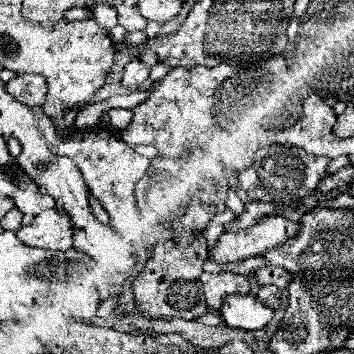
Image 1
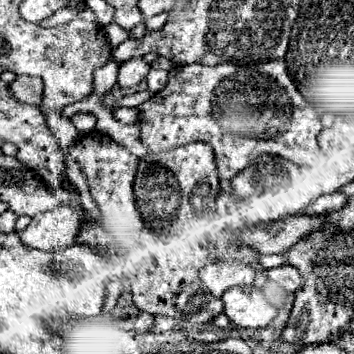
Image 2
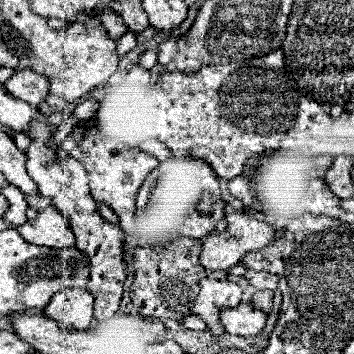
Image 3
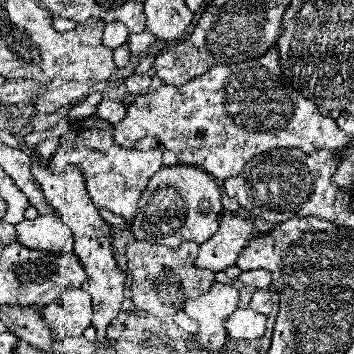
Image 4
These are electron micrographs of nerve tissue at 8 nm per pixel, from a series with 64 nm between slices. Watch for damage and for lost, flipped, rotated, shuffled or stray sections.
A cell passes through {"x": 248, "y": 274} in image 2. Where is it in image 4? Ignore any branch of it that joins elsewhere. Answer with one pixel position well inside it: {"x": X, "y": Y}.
{"x": 210, "y": 312}

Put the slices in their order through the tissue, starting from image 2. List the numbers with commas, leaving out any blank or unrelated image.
2, 1, 3, 4

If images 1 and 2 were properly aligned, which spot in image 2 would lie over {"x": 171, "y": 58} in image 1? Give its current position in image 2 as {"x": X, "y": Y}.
{"x": 168, "y": 59}

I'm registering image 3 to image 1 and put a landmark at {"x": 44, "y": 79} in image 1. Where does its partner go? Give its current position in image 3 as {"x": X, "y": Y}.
{"x": 48, "y": 75}

